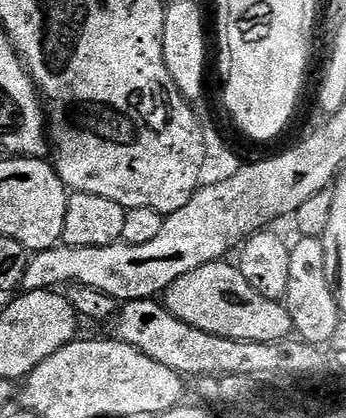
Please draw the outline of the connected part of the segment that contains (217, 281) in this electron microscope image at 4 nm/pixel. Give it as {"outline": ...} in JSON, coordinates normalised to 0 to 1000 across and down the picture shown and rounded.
{"outline":[[[650,620],[601,627],[575,644],[512,665],[474,701],[480,739],[512,766],[543,780],[575,785],[601,799],[645,804],[662,813],[705,813],[714,823],[798,823],[829,811],[850,794],[850,773],[824,725],[763,713],[763,703],[740,703],[740,694],[717,684],[705,656],[691,651],[673,629],[653,629],[659,627]]]}

